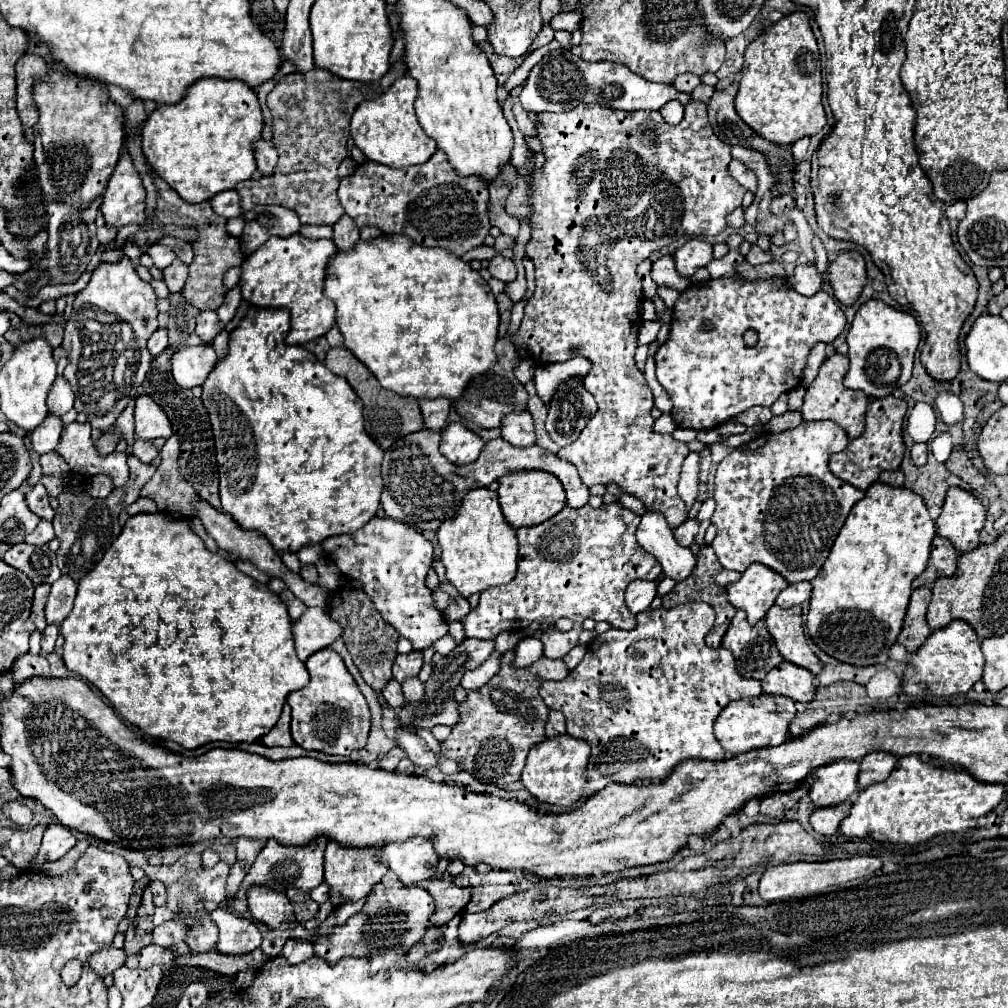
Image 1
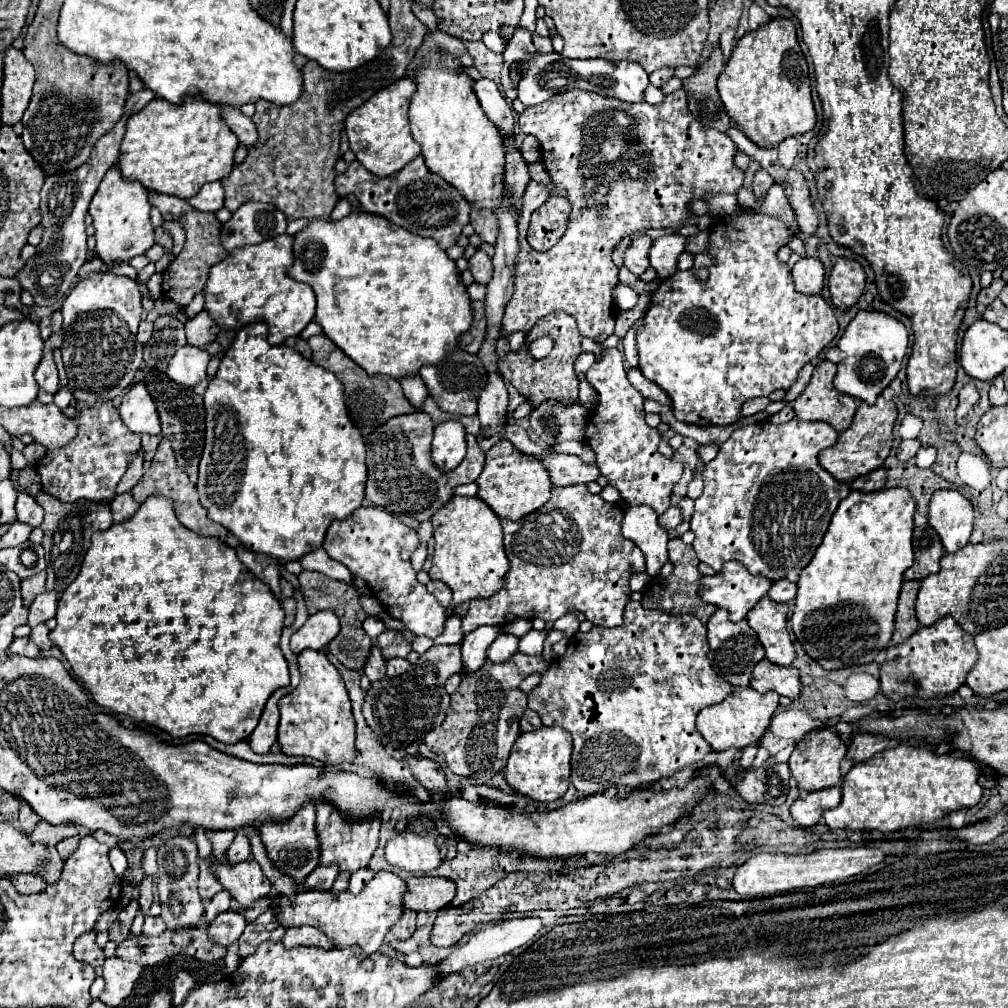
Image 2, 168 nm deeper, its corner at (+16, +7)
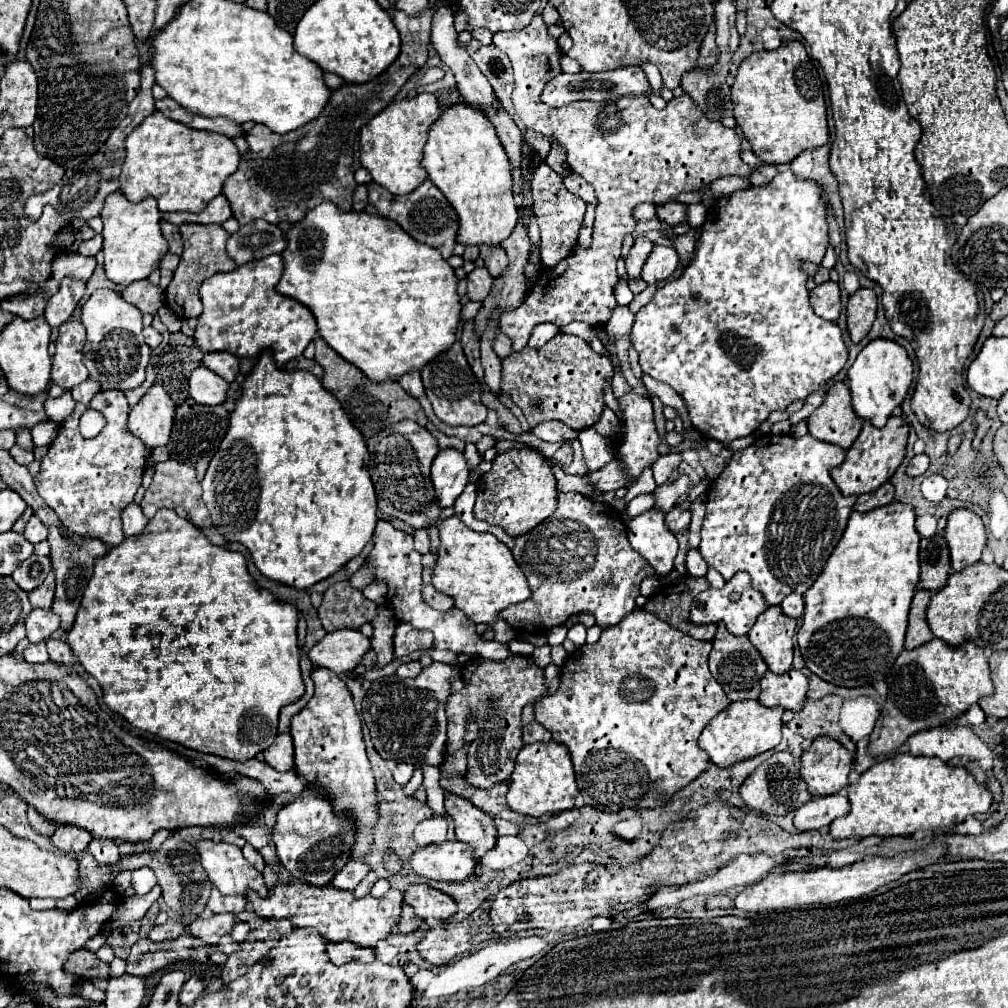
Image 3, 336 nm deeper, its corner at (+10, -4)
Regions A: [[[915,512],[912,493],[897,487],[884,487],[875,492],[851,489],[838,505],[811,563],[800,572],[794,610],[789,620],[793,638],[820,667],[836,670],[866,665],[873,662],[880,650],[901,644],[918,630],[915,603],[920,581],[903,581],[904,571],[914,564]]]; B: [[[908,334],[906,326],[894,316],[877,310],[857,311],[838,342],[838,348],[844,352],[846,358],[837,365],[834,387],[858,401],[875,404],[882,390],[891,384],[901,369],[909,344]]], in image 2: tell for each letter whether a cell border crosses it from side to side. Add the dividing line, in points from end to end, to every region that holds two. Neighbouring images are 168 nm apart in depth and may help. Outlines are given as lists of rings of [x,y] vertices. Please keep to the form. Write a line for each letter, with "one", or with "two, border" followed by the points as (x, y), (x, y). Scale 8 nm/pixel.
A: two, border (903, 581), (896, 603), (893, 631), (890, 639), (891, 644)
B: one

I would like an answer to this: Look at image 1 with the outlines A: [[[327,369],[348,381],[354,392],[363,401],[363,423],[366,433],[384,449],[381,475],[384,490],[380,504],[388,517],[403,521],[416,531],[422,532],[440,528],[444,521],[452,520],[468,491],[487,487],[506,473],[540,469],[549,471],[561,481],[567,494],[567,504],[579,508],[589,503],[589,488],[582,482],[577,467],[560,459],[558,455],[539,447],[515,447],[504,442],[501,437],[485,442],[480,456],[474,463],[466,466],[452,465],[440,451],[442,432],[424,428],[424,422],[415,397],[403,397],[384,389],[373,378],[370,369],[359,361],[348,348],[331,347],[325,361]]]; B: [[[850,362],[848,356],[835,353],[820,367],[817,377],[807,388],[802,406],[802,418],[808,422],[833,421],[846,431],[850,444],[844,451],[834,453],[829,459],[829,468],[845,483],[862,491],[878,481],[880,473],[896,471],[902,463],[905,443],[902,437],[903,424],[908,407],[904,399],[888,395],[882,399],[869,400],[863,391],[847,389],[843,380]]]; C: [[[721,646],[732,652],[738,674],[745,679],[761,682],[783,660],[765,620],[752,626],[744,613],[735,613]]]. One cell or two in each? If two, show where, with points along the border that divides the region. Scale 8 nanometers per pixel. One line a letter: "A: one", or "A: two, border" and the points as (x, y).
A: two, border (425, 428), (401, 436), (384, 449)
B: two, border (869, 400), (866, 405), (863, 430), (858, 436), (850, 439)
C: one

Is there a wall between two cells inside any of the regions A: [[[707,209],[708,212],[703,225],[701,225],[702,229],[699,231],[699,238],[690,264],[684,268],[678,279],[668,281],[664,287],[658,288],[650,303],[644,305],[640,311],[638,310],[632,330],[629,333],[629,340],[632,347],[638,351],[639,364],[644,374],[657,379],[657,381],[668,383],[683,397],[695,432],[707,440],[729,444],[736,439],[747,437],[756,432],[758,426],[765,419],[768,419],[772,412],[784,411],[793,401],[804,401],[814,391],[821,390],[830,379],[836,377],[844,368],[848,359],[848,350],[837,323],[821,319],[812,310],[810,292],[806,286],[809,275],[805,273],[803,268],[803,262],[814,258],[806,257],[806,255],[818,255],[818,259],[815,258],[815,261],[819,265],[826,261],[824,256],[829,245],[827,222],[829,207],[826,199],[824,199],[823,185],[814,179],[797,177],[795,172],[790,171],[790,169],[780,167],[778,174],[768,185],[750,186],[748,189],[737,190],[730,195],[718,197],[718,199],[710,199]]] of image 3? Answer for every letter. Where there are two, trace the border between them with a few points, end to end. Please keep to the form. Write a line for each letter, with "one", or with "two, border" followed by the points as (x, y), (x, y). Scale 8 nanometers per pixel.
A: one

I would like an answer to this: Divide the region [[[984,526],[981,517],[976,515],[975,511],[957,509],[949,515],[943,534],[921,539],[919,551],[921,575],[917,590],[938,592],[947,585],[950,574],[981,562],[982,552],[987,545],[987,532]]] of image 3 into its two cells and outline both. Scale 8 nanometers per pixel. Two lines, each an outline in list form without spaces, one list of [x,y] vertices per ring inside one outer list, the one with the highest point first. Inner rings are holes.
[[[957,509],[949,515],[944,536],[950,551],[953,572],[981,562],[987,545],[987,532],[981,517],[969,509]]]
[[[944,533],[921,539],[919,553],[921,575],[917,590],[940,591],[953,573]]]

